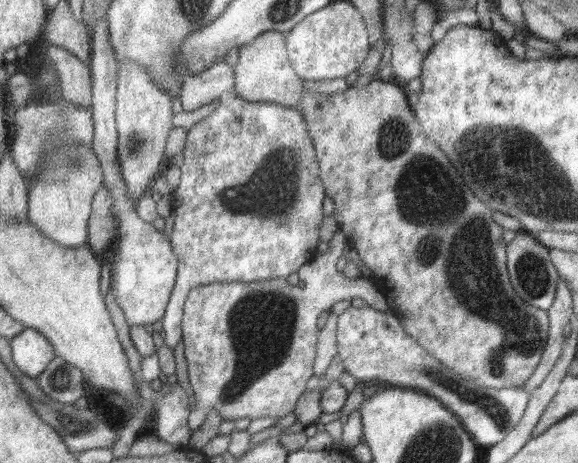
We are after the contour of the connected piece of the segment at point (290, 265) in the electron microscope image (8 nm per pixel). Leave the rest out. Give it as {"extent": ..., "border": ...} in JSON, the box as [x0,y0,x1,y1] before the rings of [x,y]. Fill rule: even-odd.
{"extent":[163,95,326,349],"border":[[[240,95],[232,101],[223,101],[220,108],[189,130],[184,152],[186,164],[181,167],[181,183],[173,193],[172,204],[177,213],[172,239],[181,265],[177,288],[163,320],[165,343],[172,349],[185,341],[185,308],[196,287],[222,282],[286,280],[292,273],[298,274],[306,261],[312,262],[320,241],[318,229],[324,219],[322,197],[326,197],[317,150],[300,108],[254,103]]]}

